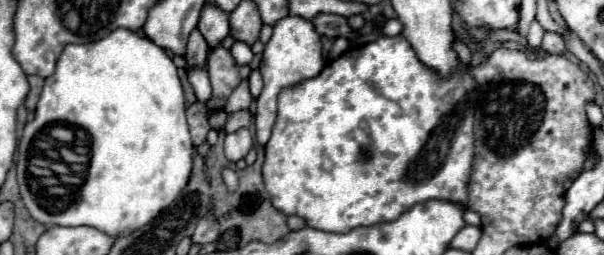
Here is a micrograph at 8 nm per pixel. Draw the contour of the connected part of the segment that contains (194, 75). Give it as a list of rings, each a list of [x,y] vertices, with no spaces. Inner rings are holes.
[[[186,67],[186,75],[188,75],[188,81],[190,81],[198,101],[208,101],[208,97],[212,95],[212,89],[210,89],[206,69],[202,69],[202,67]]]

